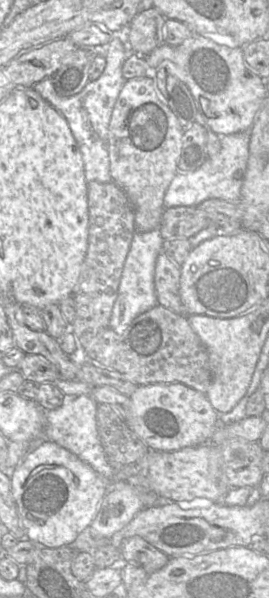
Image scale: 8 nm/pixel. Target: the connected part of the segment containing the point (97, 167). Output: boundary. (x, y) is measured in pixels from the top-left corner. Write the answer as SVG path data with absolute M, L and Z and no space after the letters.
M112 38L108 44L91 48L106 60L106 66L101 76L95 81L89 81L78 94L60 97L53 85L52 77L45 78L32 88L52 107L54 107L67 121L75 141L79 147L86 182L108 183L112 181L110 175L110 161L108 155L108 127L117 97L125 83L122 66L130 53L128 46L120 40Z

